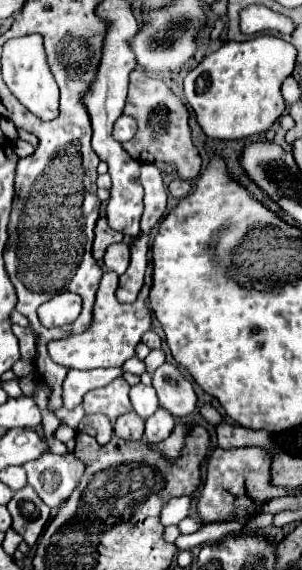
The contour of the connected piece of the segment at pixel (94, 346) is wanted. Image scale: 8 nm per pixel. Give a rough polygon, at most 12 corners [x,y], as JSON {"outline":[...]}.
{"outline":[[104,272],[86,332],[48,342],[56,364],[122,366],[150,328],[150,287],[133,304]]}

